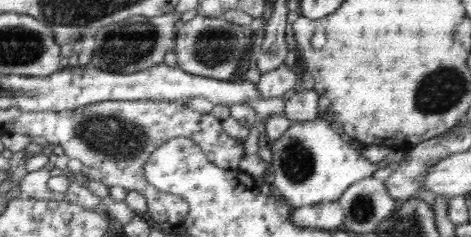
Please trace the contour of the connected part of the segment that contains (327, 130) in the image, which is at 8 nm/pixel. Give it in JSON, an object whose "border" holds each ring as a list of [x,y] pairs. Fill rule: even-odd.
{"border":[[[323,117],[306,121],[292,124],[283,132],[279,140],[269,142],[269,149],[272,153],[270,184],[291,208],[313,206],[321,202],[337,202],[352,184],[373,176],[381,167],[380,164],[369,163],[365,157],[345,142],[336,122]]]}

